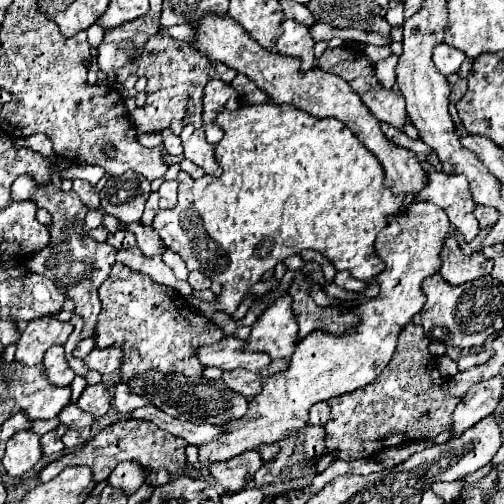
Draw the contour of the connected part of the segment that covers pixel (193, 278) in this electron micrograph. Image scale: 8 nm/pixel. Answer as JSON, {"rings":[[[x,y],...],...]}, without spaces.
{"rings":[[[190,272],[188,282],[190,282],[192,288],[198,288],[198,290],[206,290],[206,288],[210,288],[210,280],[208,280],[202,272]]]}

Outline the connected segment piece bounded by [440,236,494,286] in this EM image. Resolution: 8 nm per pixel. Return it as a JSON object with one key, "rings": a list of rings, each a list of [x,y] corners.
{"rings":[[[454,236],[446,238],[442,252],[440,252],[440,260],[442,260],[440,274],[452,286],[488,276],[492,272],[492,266],[494,266],[494,262],[488,260],[480,252],[474,252],[472,256],[464,256],[462,250],[458,248],[458,242]]]}

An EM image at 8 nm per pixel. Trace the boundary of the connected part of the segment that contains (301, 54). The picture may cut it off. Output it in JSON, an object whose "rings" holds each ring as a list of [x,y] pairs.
{"rings":[[[296,20],[282,22],[284,34],[278,38],[276,52],[284,56],[294,56],[302,60],[304,70],[312,70],[314,66],[314,40],[310,34],[310,26],[300,24]]]}

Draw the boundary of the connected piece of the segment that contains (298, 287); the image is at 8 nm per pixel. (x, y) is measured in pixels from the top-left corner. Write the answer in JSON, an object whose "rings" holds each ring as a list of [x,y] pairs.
{"rings":[[[298,270],[288,290],[288,294],[292,296],[294,316],[298,322],[296,344],[314,330],[342,336],[348,332],[348,328],[354,328],[356,324],[360,324],[360,316],[356,316],[354,312],[346,312],[346,308],[320,308],[310,298],[310,288],[312,284],[308,276]]]}

